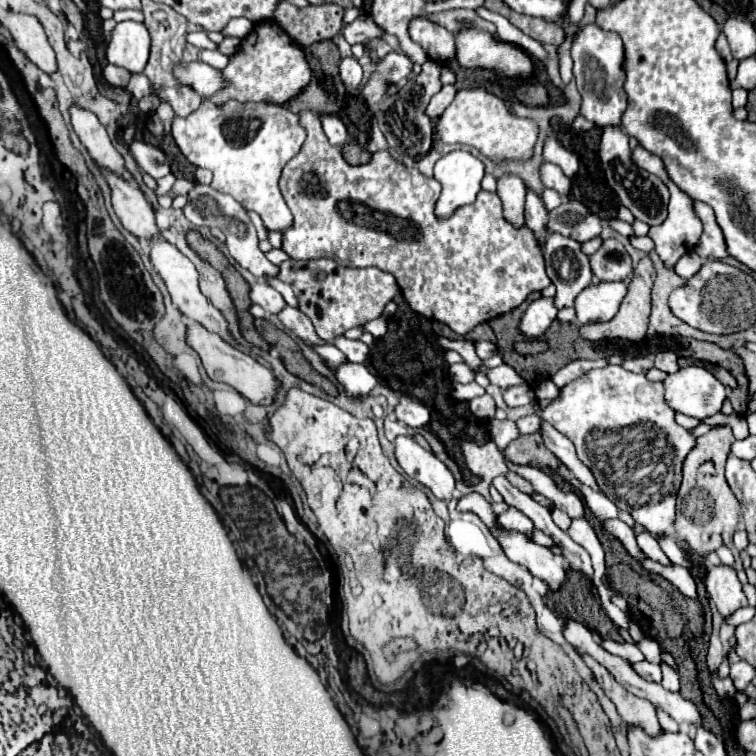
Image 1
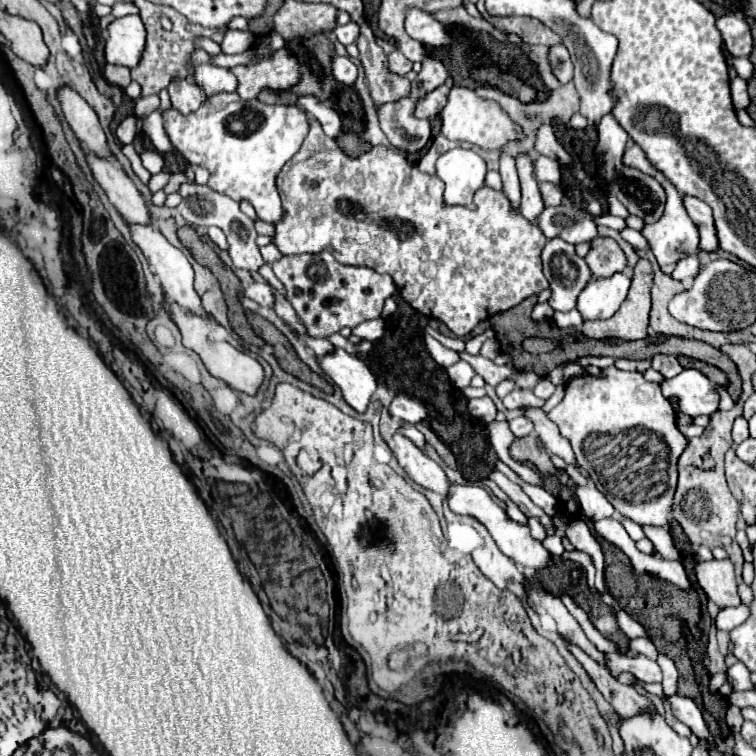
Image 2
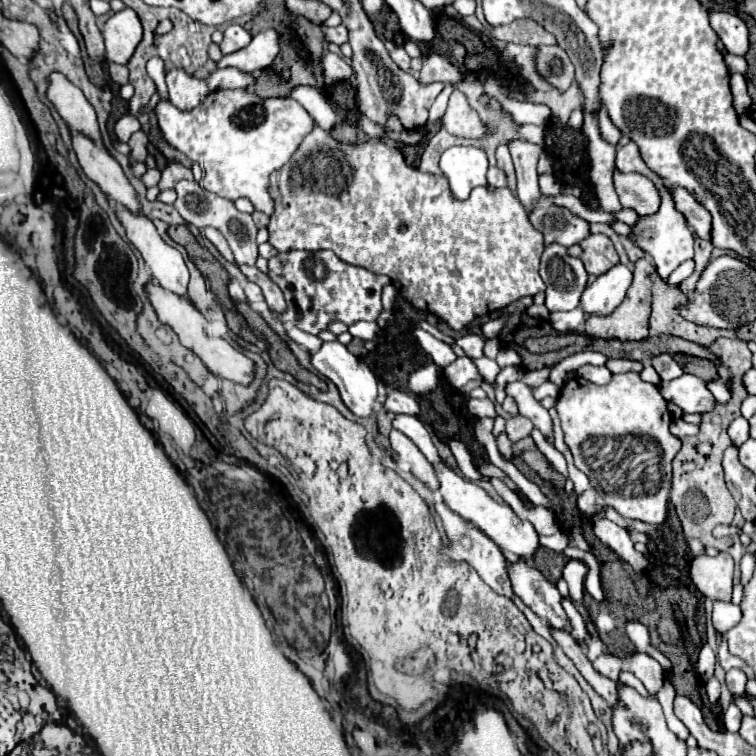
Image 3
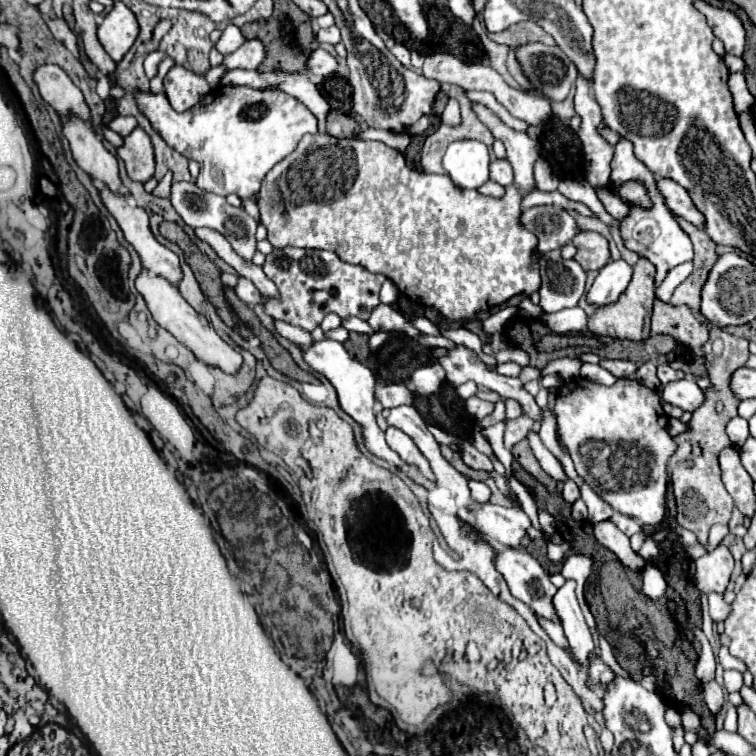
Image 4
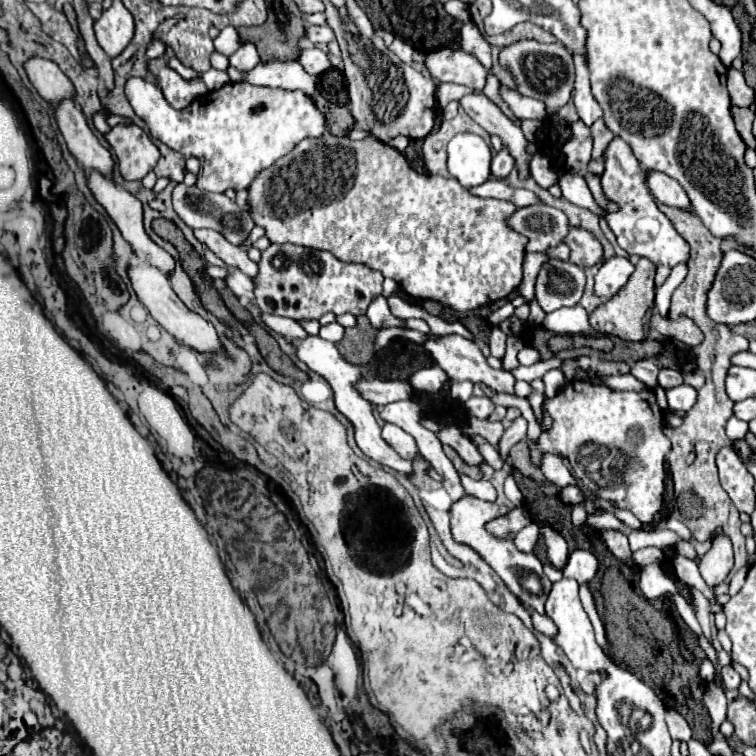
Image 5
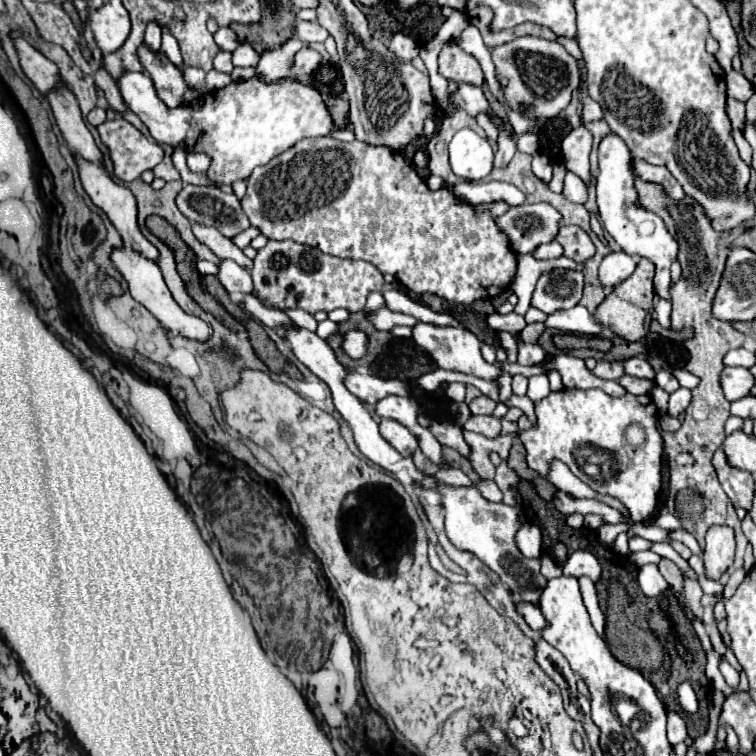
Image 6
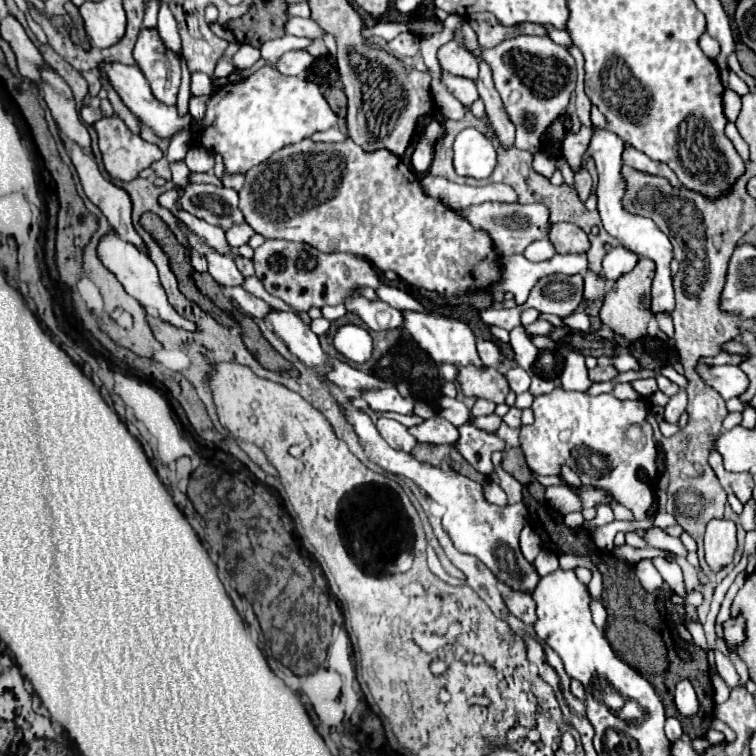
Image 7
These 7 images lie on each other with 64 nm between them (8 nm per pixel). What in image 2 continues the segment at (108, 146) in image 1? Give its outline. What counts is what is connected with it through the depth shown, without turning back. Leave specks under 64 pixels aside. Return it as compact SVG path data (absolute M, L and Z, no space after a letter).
M62 88L58 96L60 96L62 110L70 128L74 130L82 146L88 150L88 154L94 154L100 158L112 156L106 142L106 134L98 122L96 112L72 88Z

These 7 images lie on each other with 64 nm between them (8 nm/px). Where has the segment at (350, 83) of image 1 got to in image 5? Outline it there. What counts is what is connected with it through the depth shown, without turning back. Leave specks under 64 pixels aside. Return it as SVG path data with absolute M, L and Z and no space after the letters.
M302 54L300 64L304 66L304 70L308 74L314 74L314 76L320 76L322 72L332 68L332 64L328 60L328 54Z

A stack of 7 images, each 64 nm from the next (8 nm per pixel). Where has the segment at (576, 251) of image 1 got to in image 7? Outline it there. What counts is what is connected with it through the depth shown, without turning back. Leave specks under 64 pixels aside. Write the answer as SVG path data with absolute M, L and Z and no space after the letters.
M550 274L544 280L538 280L532 288L526 304L522 308L536 308L544 314L568 316L582 302L582 276L566 276L566 274Z

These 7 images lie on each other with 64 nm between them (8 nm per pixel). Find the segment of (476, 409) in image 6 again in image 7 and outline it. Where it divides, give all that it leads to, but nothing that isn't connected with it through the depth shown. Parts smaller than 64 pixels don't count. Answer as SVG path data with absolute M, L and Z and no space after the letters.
M478 398L476 404L472 406L472 416L484 416L484 414L492 414L496 408L496 404L492 404L492 400L484 400L484 398Z

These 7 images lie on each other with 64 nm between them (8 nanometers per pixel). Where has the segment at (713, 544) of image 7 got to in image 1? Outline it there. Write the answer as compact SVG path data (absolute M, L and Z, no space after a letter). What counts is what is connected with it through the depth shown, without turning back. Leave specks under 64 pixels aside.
M716 566L706 574L706 590L714 600L722 618L728 618L738 608L748 606L748 600L742 592L742 584L736 576L736 570L730 566Z

